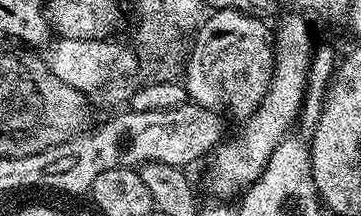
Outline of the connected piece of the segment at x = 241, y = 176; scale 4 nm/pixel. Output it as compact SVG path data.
M303 16L284 17L280 26L274 29L274 52L276 62L272 68L272 78L258 107L246 120L237 137L221 140L211 154L212 166L204 177L204 185L216 199L236 199L249 189L262 175L274 147L283 137L289 136L290 130L297 124L304 92L308 83L308 69L311 67L314 50L312 33Z

